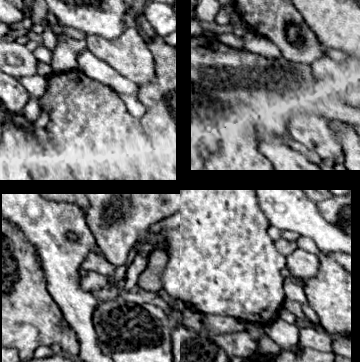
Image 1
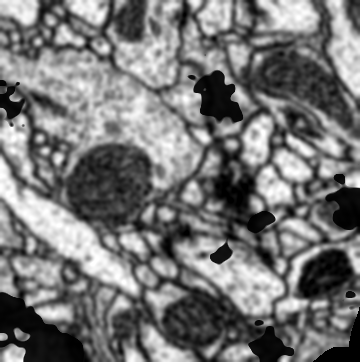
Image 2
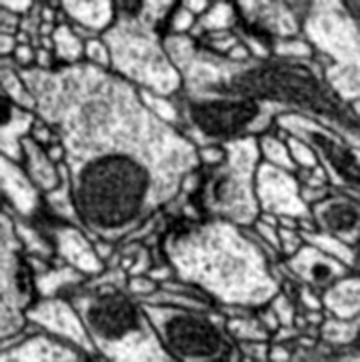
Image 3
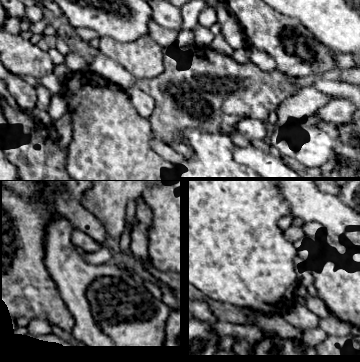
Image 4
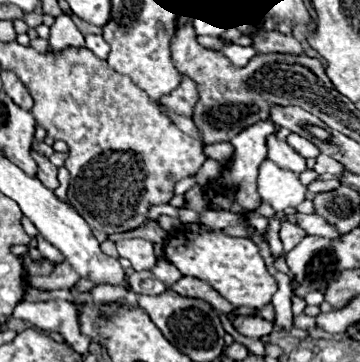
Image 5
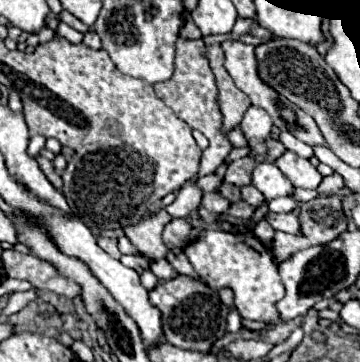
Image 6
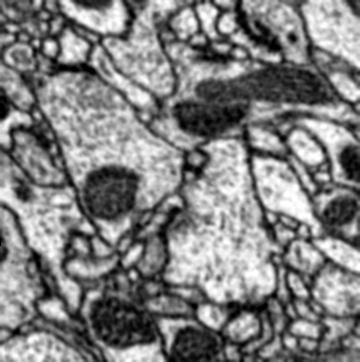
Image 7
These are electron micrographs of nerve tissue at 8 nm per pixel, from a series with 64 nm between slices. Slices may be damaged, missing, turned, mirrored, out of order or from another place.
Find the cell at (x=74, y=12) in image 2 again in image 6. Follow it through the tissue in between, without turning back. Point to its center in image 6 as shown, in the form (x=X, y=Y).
(x=81, y=1)

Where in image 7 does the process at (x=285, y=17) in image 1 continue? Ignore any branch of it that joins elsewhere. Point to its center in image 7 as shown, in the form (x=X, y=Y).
(x=269, y=18)

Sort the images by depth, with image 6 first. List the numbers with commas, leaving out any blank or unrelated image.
6, 2, 5, 3, 7, 1, 4

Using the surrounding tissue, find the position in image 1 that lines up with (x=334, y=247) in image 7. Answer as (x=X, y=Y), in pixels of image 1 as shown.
(x=339, y=256)

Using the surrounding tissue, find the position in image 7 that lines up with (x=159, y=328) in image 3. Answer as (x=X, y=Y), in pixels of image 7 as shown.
(x=161, y=335)

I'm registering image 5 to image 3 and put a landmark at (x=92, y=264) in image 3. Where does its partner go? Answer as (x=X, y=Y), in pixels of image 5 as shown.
(x=93, y=261)

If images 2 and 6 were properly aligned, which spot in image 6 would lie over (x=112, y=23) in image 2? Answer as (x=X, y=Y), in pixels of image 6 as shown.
(x=103, y=22)

